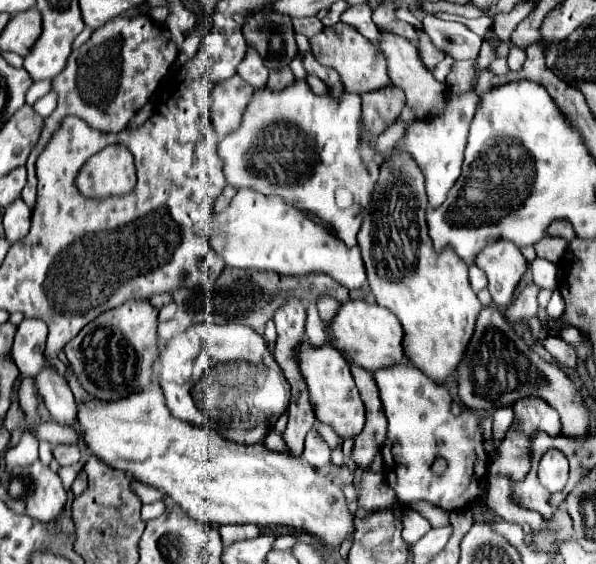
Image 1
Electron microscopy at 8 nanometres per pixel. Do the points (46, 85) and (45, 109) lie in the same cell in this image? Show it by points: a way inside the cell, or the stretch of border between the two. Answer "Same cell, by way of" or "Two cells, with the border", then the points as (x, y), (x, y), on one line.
Two cells, with the border (33, 105), (38, 99), (41, 99), (42, 97), (44, 97), (44, 95), (47, 95), (50, 91), (53, 90)

